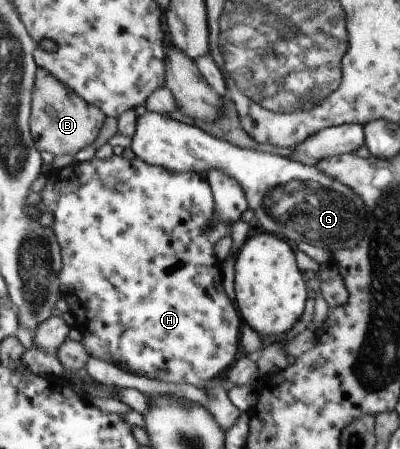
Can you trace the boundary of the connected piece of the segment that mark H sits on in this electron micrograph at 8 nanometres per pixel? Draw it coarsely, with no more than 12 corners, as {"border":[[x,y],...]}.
{"border":[[50,171],[90,356],[204,388],[240,350],[208,179]]}

